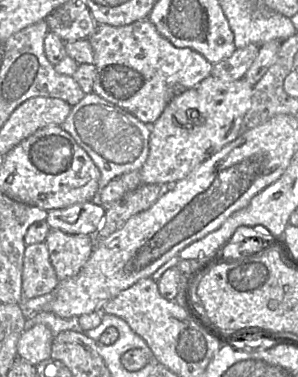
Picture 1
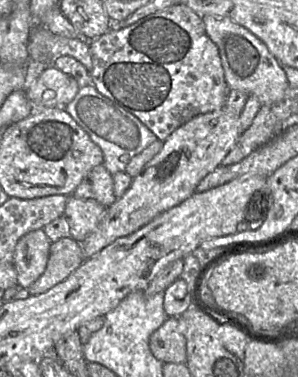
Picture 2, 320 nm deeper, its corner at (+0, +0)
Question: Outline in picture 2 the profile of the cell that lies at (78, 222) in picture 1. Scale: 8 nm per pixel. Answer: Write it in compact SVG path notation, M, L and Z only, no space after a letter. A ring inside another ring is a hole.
M103 164L99 165L88 173L72 195L80 199L93 199L105 208L110 207L117 199L112 176Z

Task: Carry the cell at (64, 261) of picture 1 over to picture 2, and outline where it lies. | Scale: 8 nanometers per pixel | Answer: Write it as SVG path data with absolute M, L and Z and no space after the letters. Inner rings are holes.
M69 195L62 216L67 223L68 235L82 243L103 220L105 212L106 208L93 199Z

